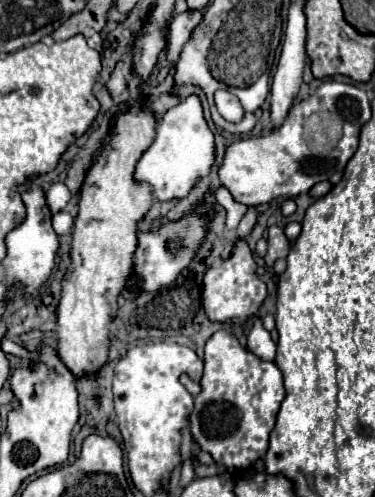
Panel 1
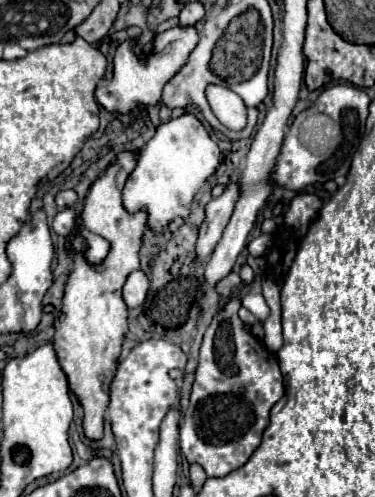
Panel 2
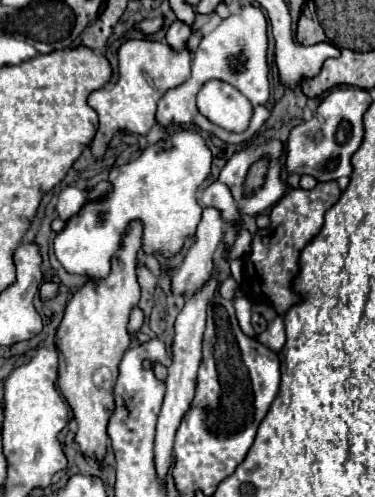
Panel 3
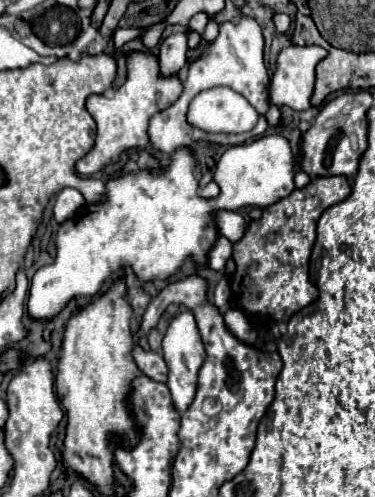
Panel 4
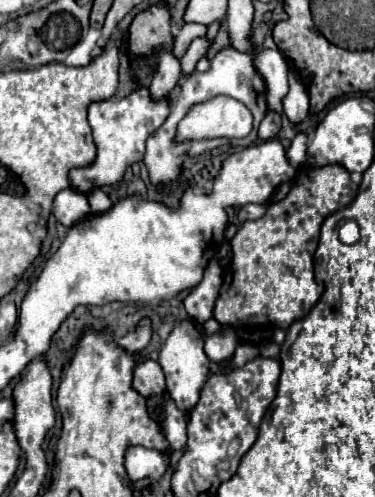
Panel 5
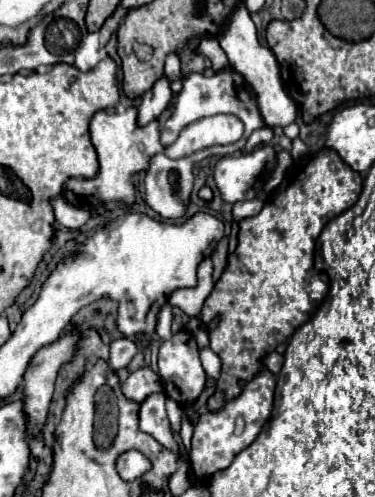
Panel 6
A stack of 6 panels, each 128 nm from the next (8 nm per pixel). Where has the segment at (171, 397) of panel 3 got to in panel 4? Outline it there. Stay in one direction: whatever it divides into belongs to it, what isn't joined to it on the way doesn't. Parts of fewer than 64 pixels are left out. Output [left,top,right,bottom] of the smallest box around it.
[162,312,206,410]

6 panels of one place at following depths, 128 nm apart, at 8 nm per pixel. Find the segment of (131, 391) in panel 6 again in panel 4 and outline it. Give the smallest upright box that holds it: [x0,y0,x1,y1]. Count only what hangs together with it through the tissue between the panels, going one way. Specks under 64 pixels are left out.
[134,344,168,382]

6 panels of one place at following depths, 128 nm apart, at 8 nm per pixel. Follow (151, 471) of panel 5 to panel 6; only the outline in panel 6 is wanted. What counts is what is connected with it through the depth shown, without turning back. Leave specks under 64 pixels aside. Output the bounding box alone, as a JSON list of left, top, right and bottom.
[116,450,150,480]

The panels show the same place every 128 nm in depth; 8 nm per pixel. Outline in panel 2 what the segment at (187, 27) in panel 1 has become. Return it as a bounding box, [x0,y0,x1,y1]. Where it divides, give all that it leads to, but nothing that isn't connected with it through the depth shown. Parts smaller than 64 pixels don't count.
[96,28,198,114]

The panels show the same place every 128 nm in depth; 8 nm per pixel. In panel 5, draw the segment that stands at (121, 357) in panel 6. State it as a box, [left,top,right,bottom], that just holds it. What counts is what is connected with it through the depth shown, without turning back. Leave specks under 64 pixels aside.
[118,318,150,354]

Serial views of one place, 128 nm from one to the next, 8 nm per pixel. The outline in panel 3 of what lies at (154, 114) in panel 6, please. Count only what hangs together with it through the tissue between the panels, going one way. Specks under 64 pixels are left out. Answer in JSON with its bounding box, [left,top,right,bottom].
[166,22,192,50]

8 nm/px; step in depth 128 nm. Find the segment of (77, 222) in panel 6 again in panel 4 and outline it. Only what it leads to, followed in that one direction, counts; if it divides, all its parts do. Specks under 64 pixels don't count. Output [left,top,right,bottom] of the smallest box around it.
[54,188,86,224]

